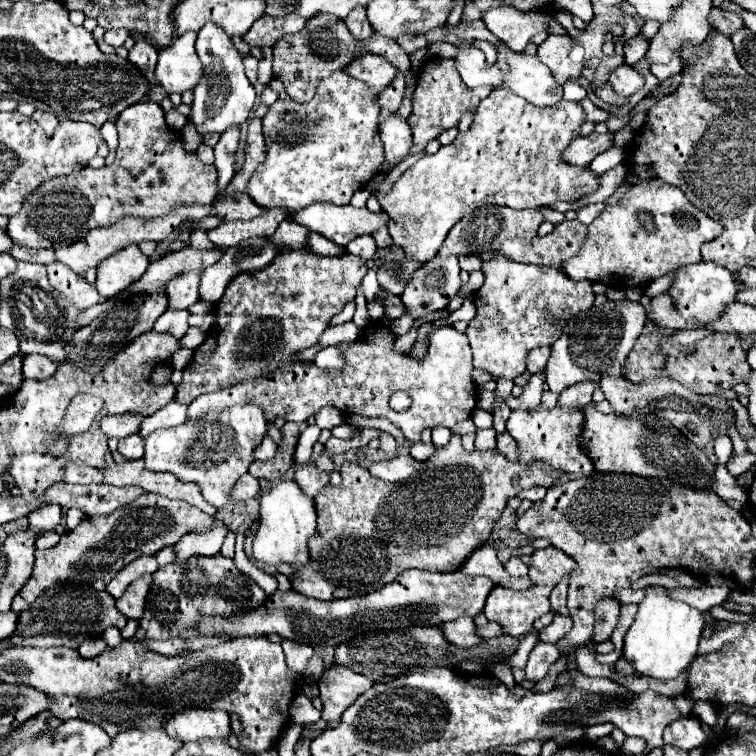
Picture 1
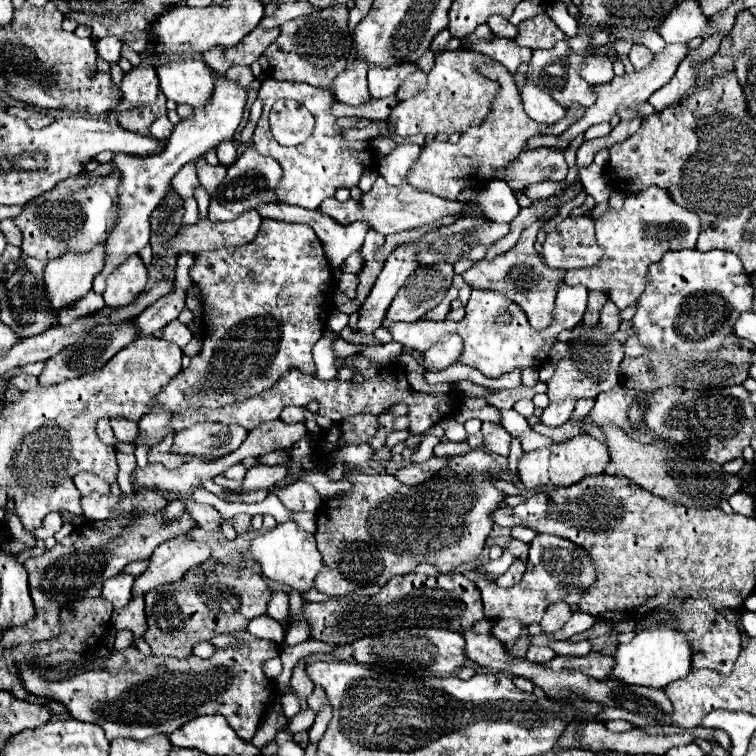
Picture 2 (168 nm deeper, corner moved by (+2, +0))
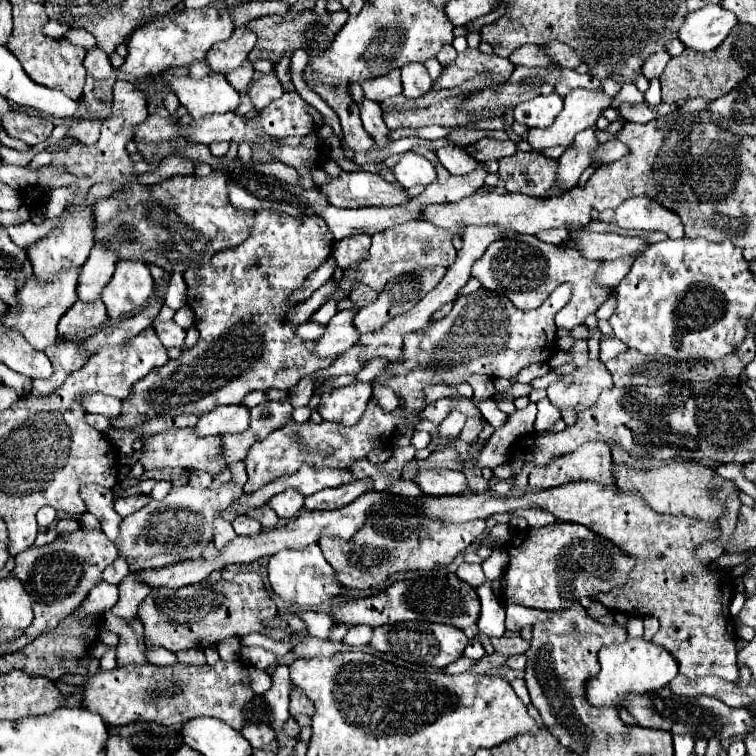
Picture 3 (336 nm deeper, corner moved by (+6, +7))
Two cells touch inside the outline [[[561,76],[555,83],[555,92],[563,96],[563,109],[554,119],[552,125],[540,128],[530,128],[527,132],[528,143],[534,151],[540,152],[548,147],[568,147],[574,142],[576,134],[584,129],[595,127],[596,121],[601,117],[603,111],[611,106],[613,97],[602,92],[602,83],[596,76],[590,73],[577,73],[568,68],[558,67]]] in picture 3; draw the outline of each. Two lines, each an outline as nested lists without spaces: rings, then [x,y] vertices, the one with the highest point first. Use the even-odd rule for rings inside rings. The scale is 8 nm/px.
[[[558,67],[561,76],[555,83],[555,92],[561,96],[570,94],[572,90],[577,88],[589,89],[594,92],[602,92],[602,83],[596,76],[590,73],[577,73],[568,68]]]
[[[577,88],[572,90],[570,94],[563,96],[563,109],[554,119],[552,125],[540,128],[530,128],[527,132],[528,143],[534,151],[540,152],[548,147],[568,147],[574,142],[576,134],[584,129],[595,127],[596,121],[601,117],[603,111],[611,106],[613,97],[609,97],[604,92],[594,92],[589,89]]]

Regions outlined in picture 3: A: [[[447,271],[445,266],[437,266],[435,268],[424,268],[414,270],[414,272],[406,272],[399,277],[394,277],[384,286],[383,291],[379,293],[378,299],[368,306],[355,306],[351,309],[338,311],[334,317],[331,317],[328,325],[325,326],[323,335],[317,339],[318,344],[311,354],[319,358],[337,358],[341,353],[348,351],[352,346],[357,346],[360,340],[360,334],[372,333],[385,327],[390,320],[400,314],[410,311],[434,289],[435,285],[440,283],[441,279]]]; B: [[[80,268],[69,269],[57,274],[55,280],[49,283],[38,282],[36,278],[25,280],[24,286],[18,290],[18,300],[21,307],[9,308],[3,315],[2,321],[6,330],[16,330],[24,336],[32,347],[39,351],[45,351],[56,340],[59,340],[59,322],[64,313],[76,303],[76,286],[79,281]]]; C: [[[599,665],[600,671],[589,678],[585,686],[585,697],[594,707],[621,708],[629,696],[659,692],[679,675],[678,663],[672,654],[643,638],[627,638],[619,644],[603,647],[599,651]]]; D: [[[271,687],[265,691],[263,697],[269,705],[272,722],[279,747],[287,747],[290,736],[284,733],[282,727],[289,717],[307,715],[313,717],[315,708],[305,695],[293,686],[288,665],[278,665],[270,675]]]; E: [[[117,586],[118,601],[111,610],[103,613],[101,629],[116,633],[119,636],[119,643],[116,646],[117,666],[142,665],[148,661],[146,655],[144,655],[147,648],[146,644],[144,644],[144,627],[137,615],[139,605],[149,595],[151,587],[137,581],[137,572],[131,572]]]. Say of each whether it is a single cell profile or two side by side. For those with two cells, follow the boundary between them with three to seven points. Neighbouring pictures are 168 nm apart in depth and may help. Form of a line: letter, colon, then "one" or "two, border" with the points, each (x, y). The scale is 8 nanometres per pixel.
A: two, border (361, 306), (352, 319), (353, 324), (361, 333)
B: one
C: one
D: two, border (292, 685), (288, 702), (288, 712), (291, 715)
E: two, border (111, 609), (111, 612), (122, 620), (126, 621), (136, 618)

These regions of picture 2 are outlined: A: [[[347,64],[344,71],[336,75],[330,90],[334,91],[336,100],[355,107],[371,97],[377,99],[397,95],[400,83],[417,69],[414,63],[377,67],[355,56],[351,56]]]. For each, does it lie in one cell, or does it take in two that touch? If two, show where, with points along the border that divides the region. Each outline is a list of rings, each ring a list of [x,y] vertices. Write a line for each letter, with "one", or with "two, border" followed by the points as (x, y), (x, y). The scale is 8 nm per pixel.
A: two, border (369, 65), (366, 72), (366, 86), (371, 96)

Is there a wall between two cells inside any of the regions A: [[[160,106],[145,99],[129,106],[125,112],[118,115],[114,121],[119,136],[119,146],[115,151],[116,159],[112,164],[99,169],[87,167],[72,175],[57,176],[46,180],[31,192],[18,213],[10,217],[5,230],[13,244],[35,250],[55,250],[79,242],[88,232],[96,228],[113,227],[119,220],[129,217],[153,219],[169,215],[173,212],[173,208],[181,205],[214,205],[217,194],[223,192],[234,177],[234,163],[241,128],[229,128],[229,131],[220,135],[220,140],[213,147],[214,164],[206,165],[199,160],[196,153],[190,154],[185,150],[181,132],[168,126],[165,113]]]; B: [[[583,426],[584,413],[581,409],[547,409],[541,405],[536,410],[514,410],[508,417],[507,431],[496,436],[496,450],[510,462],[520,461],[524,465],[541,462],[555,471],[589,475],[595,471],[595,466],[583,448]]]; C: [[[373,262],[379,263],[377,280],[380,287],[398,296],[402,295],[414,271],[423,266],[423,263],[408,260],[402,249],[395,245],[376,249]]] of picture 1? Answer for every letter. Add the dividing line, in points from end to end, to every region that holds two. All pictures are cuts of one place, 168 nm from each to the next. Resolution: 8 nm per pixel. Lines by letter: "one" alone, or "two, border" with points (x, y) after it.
A: two, border (213, 164), (217, 172), (217, 189), (219, 191)
B: two, border (507, 431), (516, 442), (519, 460)
C: one

